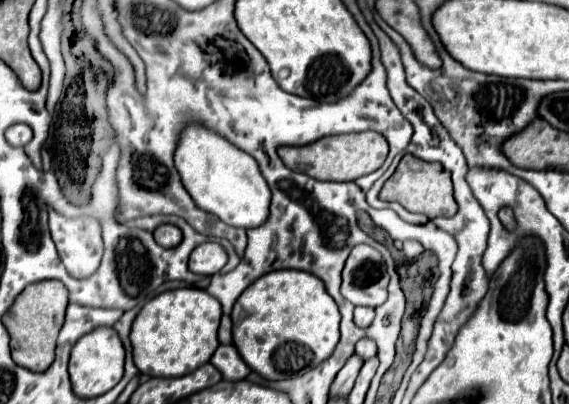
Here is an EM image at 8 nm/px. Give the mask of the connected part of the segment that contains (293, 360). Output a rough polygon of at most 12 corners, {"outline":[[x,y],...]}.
{"outline":[[270,271],[232,309],[234,347],[264,379],[334,351],[340,313],[306,271]]}

